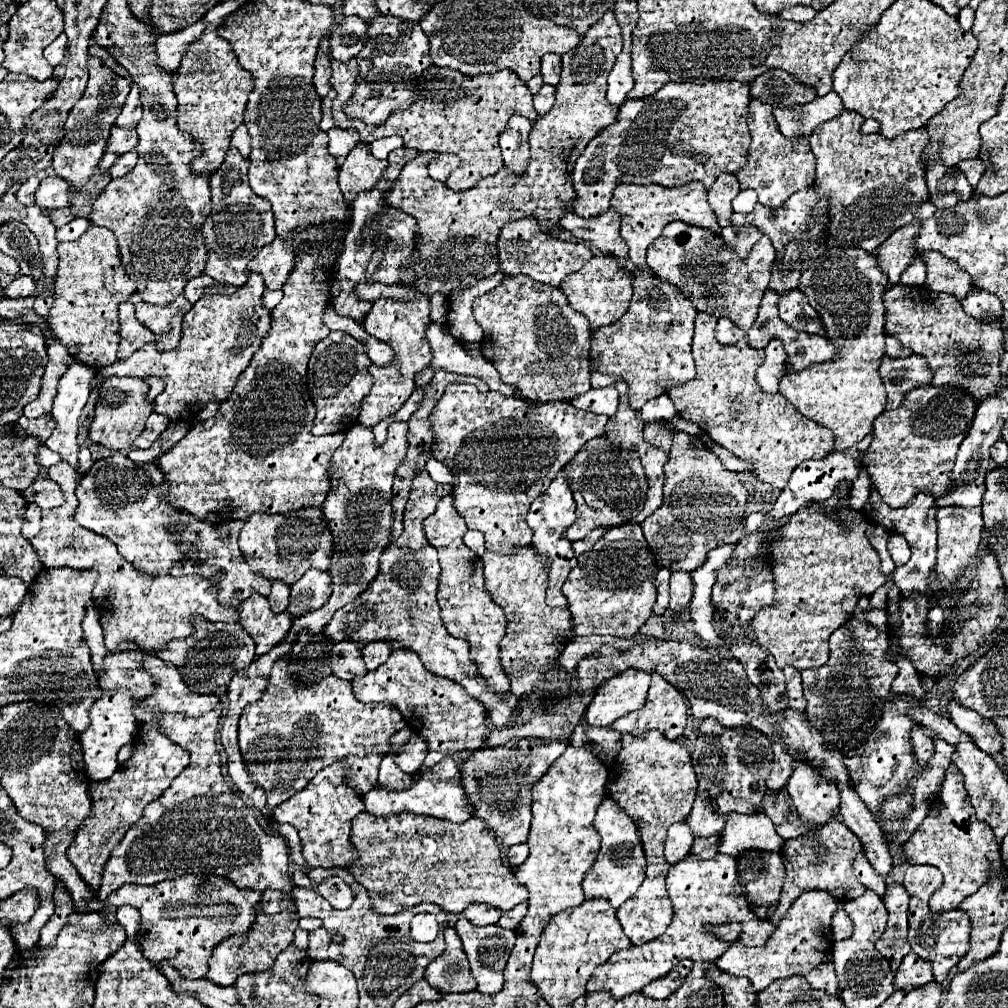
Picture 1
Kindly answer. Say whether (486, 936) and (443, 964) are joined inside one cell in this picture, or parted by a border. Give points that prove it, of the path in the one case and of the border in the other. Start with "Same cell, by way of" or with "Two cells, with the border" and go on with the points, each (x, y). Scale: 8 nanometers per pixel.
Two cells, with the border (454, 929), (462, 940), (463, 948), (469, 961), (470, 971), (477, 983), (477, 990)

